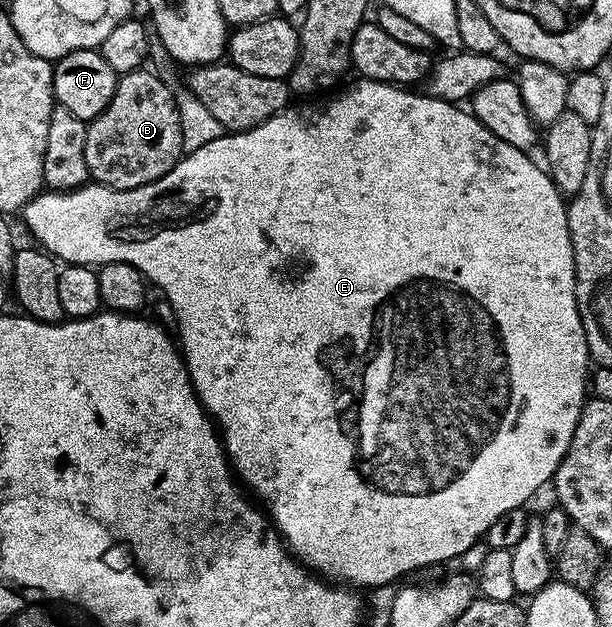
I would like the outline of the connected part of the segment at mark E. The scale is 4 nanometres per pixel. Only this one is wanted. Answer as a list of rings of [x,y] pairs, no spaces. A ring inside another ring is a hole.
[[[360,78],[358,82],[356,87],[347,87],[340,95],[332,94],[332,99],[320,107],[292,106],[247,131],[224,133],[217,141],[209,141],[209,145],[201,145],[201,149],[186,152],[179,164],[169,173],[165,173],[165,177],[149,185],[141,185],[128,191],[115,191],[111,187],[91,181],[74,191],[44,190],[23,206],[21,218],[27,222],[32,237],[36,239],[34,242],[46,248],[56,260],[64,259],[62,262],[67,265],[102,265],[125,261],[137,268],[147,278],[148,284],[155,286],[156,283],[163,290],[163,295],[175,314],[175,323],[179,326],[177,343],[191,375],[195,396],[203,404],[203,410],[217,424],[223,450],[227,453],[231,470],[237,476],[238,482],[262,504],[270,522],[278,531],[279,538],[298,562],[328,581],[364,589],[363,587],[383,587],[410,571],[419,571],[422,567],[431,567],[434,563],[443,563],[446,559],[455,559],[458,555],[465,554],[478,539],[480,542],[486,536],[489,525],[493,525],[493,521],[497,521],[501,513],[509,513],[509,509],[530,504],[530,499],[546,483],[548,486],[554,480],[555,470],[559,468],[569,449],[569,441],[573,441],[581,409],[589,395],[589,356],[575,296],[575,262],[569,237],[567,203],[546,170],[540,164],[538,167],[530,159],[532,156],[528,152],[509,145],[509,141],[501,141],[501,137],[485,129],[485,125],[481,125],[481,121],[462,106],[446,103],[443,99],[435,99],[426,93],[418,95],[415,92],[418,90],[408,89],[403,85],[378,83],[364,78]]]

